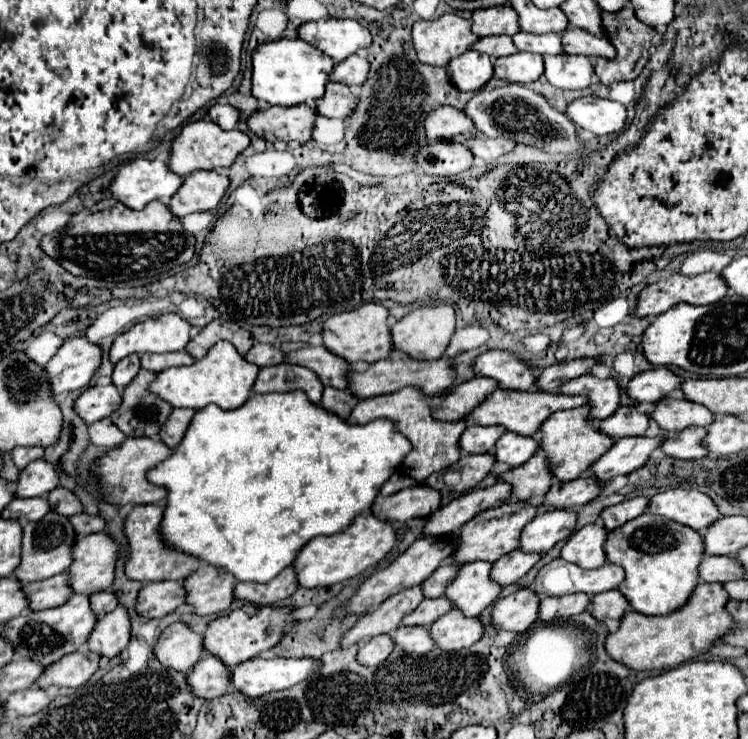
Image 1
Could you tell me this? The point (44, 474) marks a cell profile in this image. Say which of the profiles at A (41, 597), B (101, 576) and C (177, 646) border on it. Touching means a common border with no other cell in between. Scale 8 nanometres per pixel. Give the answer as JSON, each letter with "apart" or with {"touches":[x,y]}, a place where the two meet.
{"A":"apart","B":"apart","C":"apart"}

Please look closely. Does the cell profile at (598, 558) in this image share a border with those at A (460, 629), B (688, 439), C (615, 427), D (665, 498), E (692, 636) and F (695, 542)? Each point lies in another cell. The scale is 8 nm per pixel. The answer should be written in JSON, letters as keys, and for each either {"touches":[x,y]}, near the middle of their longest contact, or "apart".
{"A":"apart","B":"apart","C":"apart","D":"apart","E":"apart","F":{"touches":[604,547]}}

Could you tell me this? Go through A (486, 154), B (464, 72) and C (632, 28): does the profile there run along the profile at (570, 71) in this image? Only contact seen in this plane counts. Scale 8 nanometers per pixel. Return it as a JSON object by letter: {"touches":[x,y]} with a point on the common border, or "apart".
{"A":"apart","B":"apart","C":{"touches":[592,65]}}

